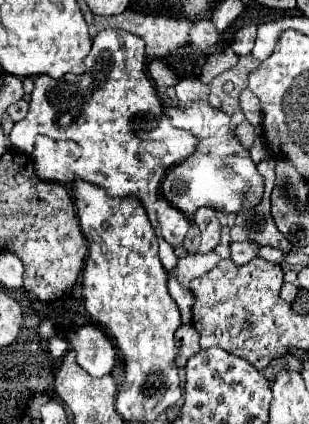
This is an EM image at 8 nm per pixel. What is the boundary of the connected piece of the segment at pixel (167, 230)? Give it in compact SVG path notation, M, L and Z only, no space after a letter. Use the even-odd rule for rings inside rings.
M164 198L158 200L158 212L156 214L158 214L158 224L160 224L164 240L172 246L182 244L182 240L190 228L188 218L178 208L170 206Z

